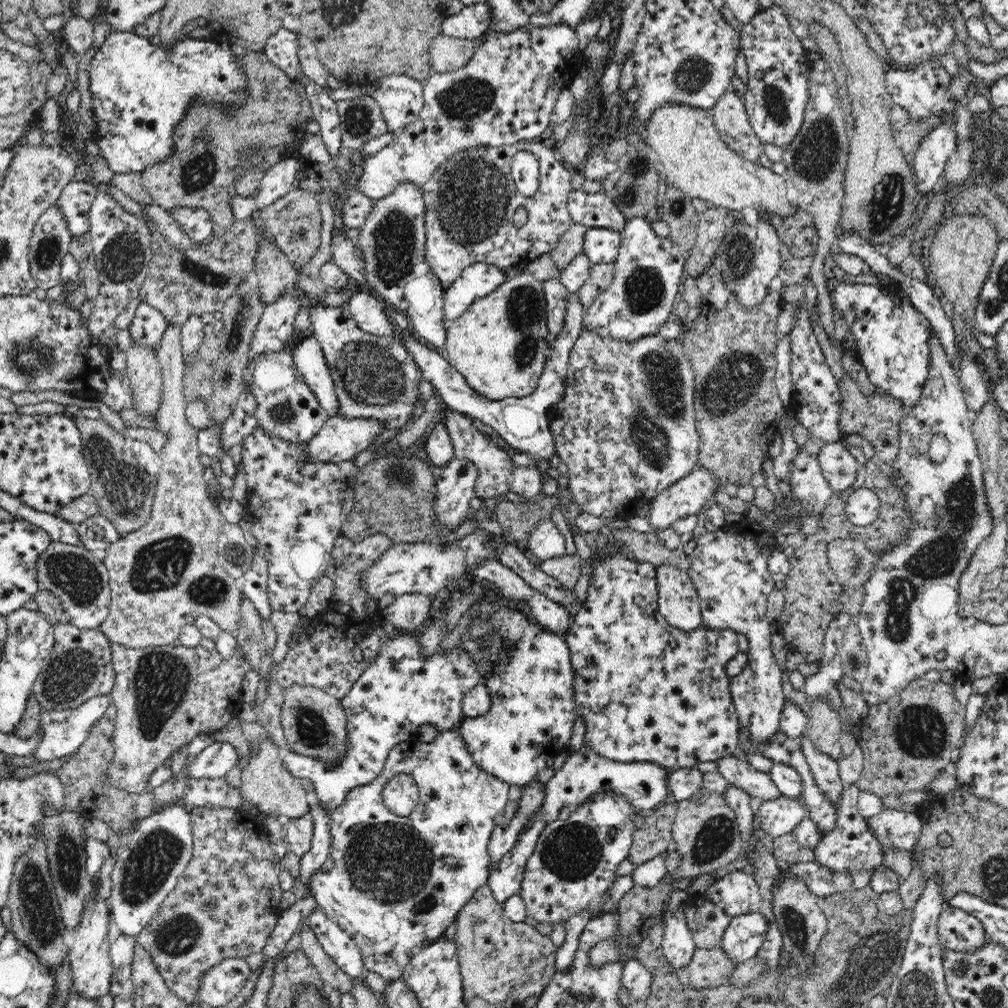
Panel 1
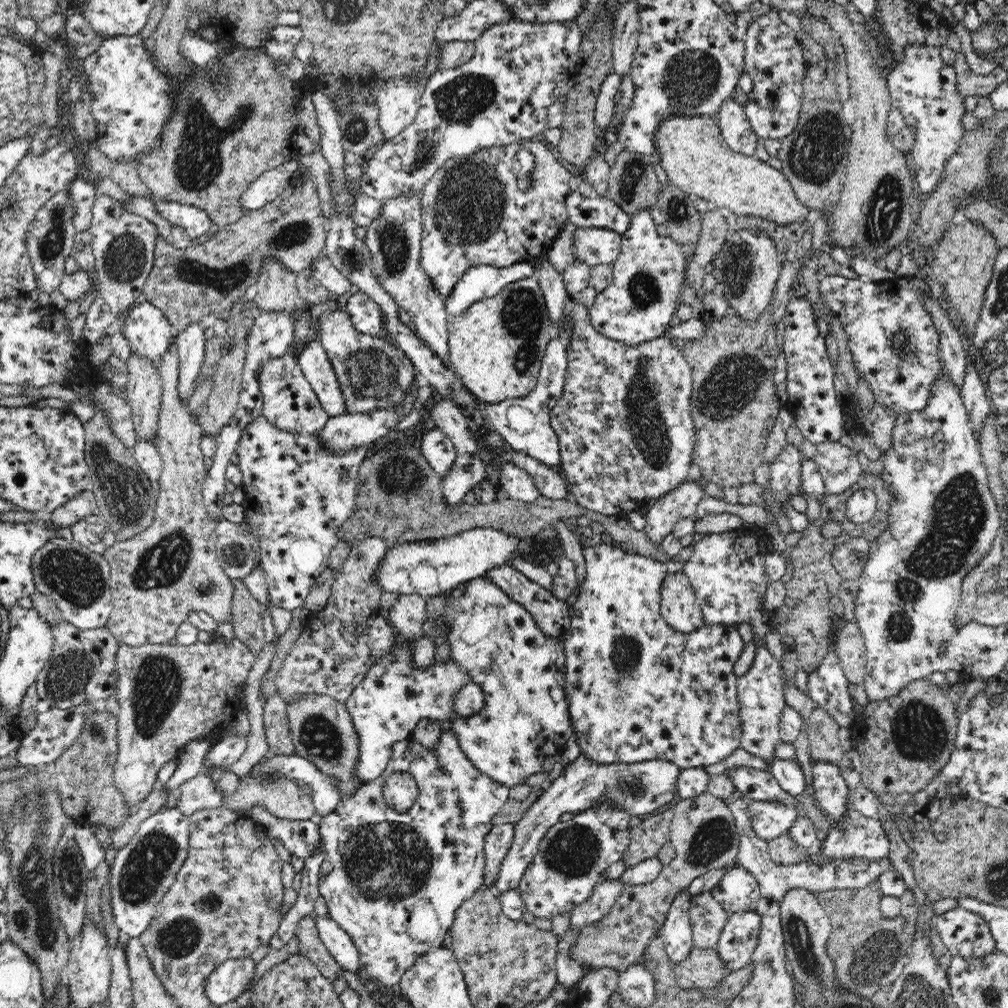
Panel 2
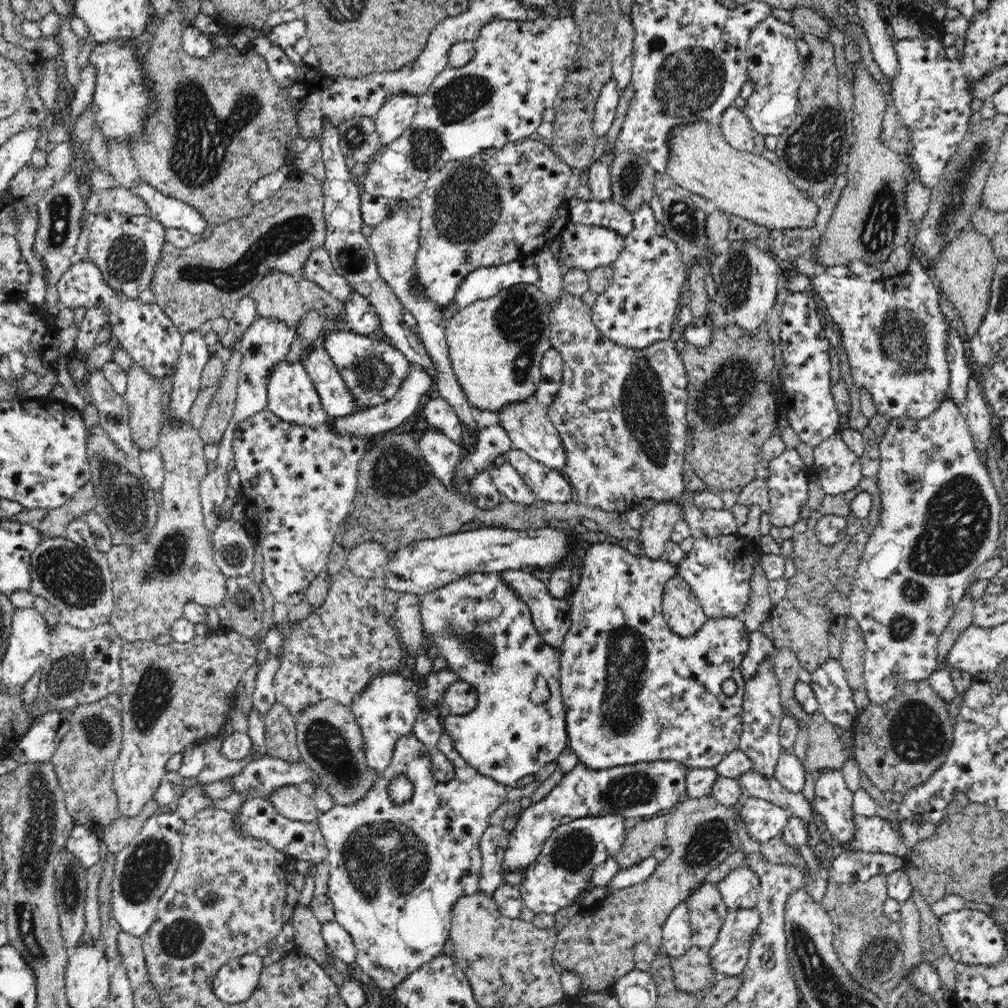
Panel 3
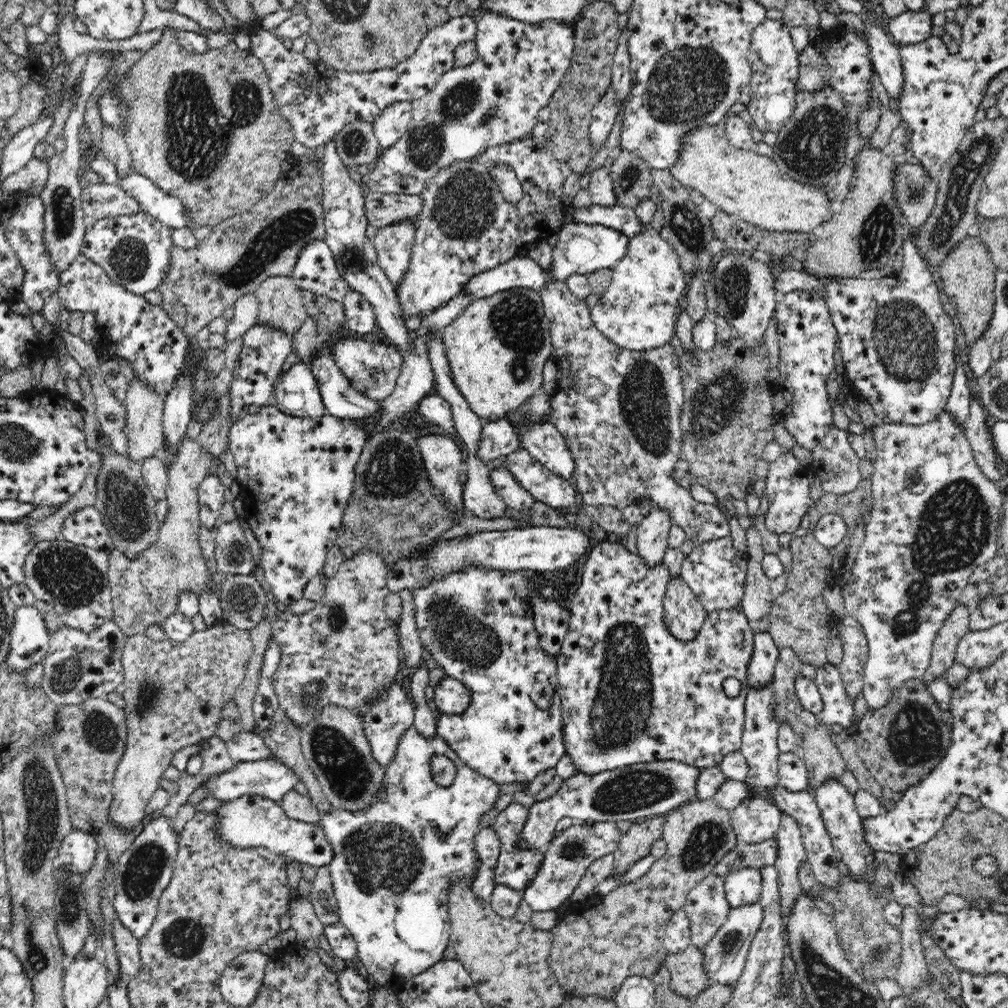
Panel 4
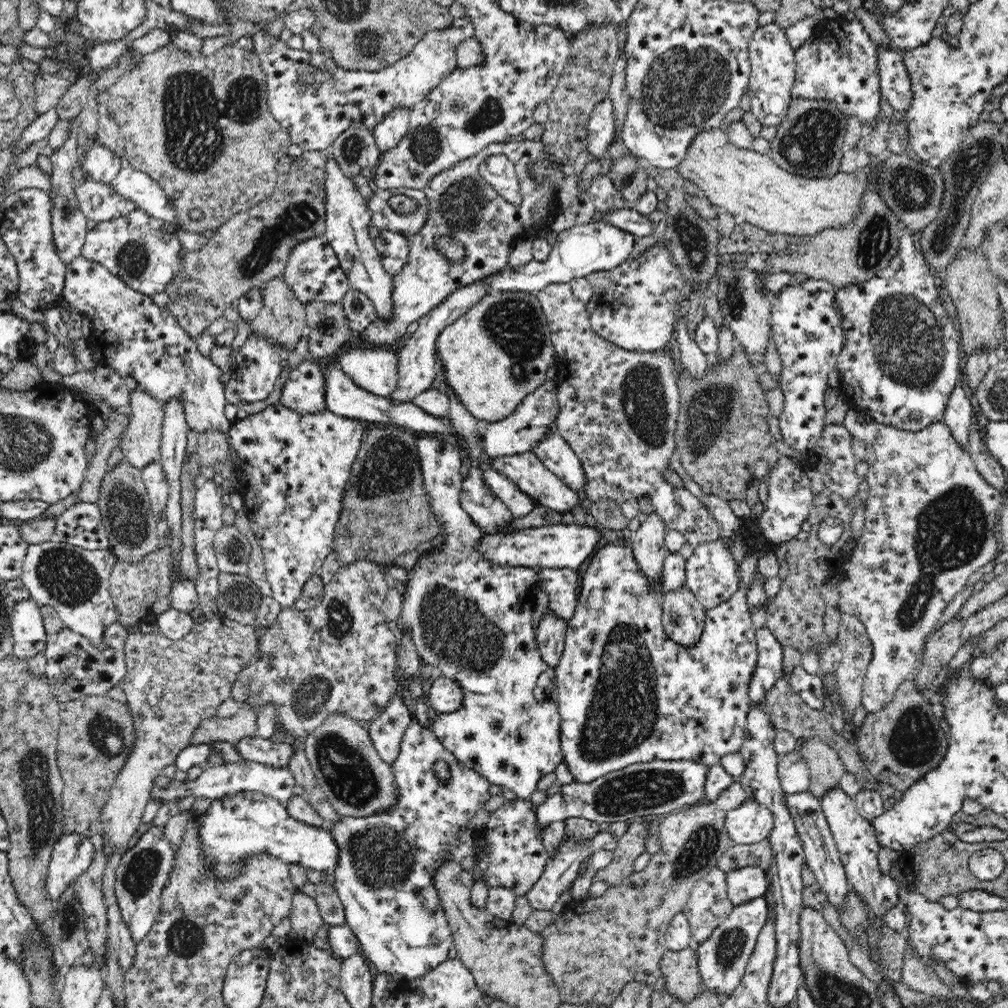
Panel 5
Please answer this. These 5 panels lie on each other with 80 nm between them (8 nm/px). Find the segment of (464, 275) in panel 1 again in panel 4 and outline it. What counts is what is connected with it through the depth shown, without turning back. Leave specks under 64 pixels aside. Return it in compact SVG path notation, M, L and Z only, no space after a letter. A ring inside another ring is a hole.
M518 256L492 270L475 274L464 284L462 293L470 300L476 300L515 288L540 291L546 282L546 271L532 257Z

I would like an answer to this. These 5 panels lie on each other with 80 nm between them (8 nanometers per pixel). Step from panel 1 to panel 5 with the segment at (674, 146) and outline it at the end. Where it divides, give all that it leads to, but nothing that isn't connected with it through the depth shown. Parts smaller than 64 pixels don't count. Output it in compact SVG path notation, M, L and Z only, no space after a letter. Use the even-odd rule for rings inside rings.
M720 128L702 130L696 134L686 150L684 160L675 168L682 179L700 188L714 207L732 216L741 214L744 220L768 232L780 232L780 234L800 236L805 239L824 229L852 222L852 218L860 212L861 196L868 182L868 174L872 174L872 169L866 165L858 174L844 174L840 171L833 177L826 178L796 176L780 168L770 154L760 154L754 149L741 149L734 146L728 140L727 132Z

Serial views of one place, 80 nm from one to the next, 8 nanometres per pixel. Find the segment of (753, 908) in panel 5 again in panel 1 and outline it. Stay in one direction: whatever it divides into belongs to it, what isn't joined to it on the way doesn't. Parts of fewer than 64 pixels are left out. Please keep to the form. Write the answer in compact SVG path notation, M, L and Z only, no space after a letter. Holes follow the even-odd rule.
M760 912L734 918L723 934L722 948L728 959L738 964L756 957L769 926Z

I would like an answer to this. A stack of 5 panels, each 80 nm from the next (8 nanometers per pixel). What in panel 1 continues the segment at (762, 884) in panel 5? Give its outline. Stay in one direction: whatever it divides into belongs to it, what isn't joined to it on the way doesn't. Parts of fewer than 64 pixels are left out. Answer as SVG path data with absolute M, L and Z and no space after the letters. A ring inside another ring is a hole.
M733 871L715 880L704 894L732 919L759 912L762 906L762 893L756 879L746 871Z

